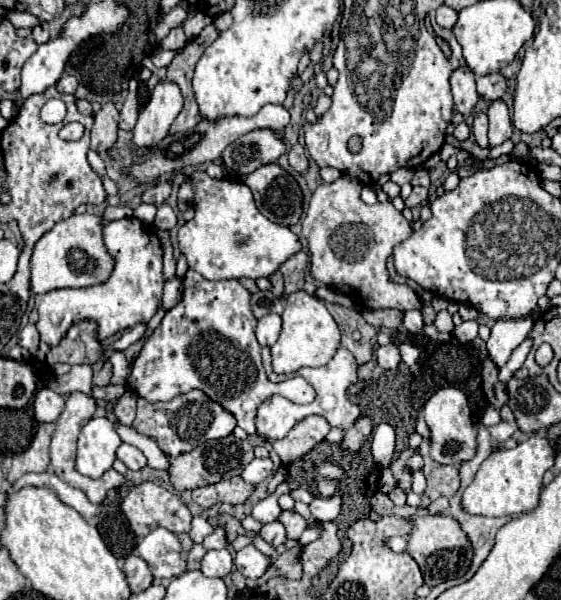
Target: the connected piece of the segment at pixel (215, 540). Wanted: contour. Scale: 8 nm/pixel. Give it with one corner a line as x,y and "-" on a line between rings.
216,524
216,526
214,526
214,532
212,532
210,536
206,536
202,544
204,544
206,550
224,548
224,546
226,546
226,532
224,532
224,526
222,526
222,524

